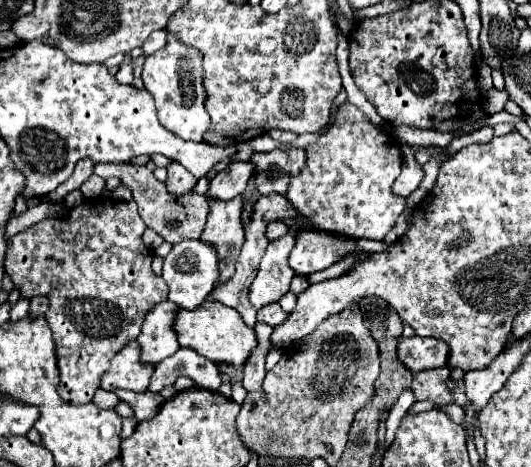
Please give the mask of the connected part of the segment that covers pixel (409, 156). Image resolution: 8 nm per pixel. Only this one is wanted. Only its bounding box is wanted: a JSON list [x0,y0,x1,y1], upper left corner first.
[393,144,423,198]

